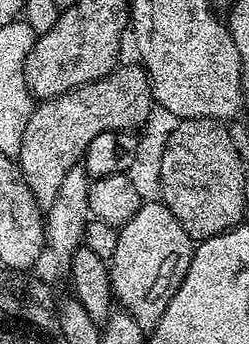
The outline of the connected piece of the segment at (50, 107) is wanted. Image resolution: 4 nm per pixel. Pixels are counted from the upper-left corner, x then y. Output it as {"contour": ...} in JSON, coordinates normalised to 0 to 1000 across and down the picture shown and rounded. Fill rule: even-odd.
{"contour":[[[550,183],[494,189],[458,198],[398,235],[321,247],[281,270],[169,294],[137,314],[96,372],[88,427],[76,430],[64,471],[84,483],[92,520],[108,544],[124,544],[124,567],[153,596],[193,602],[221,590],[221,555],[237,555],[253,509],[269,509],[269,497],[285,497],[285,485],[337,459],[341,433],[382,392],[550,381],[594,346],[598,326],[622,317],[594,212]]]}

